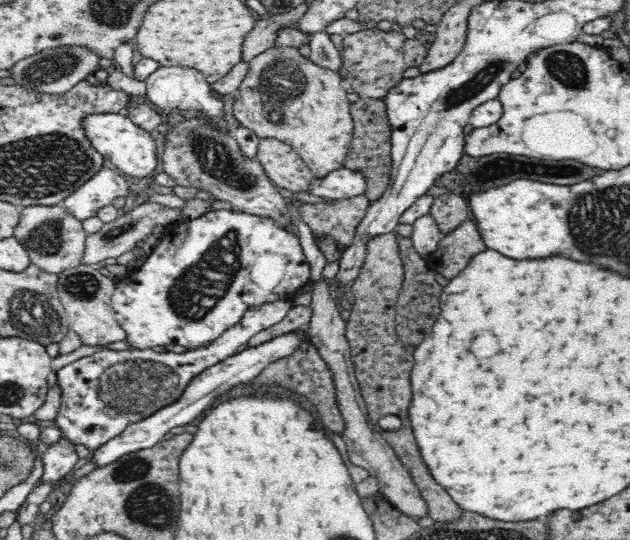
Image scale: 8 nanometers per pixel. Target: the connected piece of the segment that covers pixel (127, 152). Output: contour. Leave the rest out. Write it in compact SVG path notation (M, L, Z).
M124 111L119 113L86 114L80 122L85 138L93 149L121 173L133 178L142 178L153 172L157 166L155 144L149 132L135 126Z

